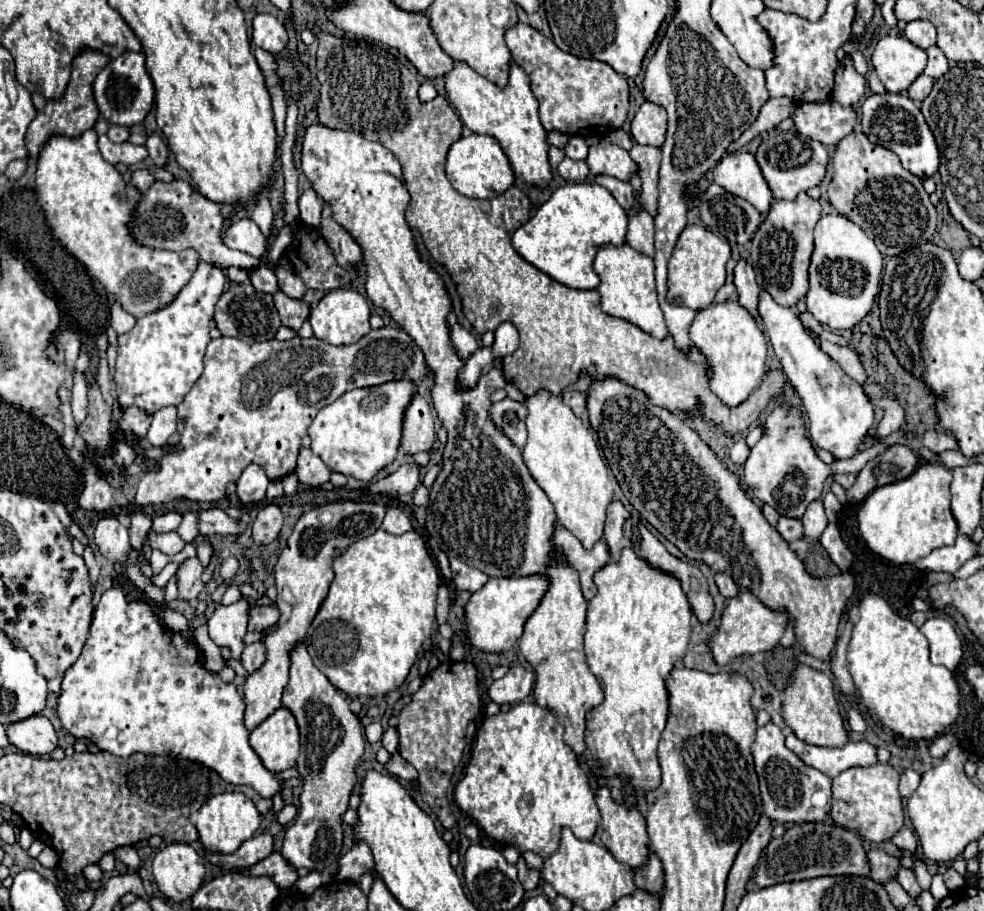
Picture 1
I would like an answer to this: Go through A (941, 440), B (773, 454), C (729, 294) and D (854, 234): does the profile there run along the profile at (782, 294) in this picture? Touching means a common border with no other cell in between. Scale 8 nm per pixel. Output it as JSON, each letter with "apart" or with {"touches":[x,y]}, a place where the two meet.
{"A":"apart","B":"apart","C":"apart","D":{"touches":[811,255]}}

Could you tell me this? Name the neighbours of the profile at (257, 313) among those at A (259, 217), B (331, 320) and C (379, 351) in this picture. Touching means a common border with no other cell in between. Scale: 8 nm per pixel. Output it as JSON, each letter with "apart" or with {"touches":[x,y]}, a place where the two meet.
{"A":"apart","B":"apart","C":{"touches":[248,342]}}

